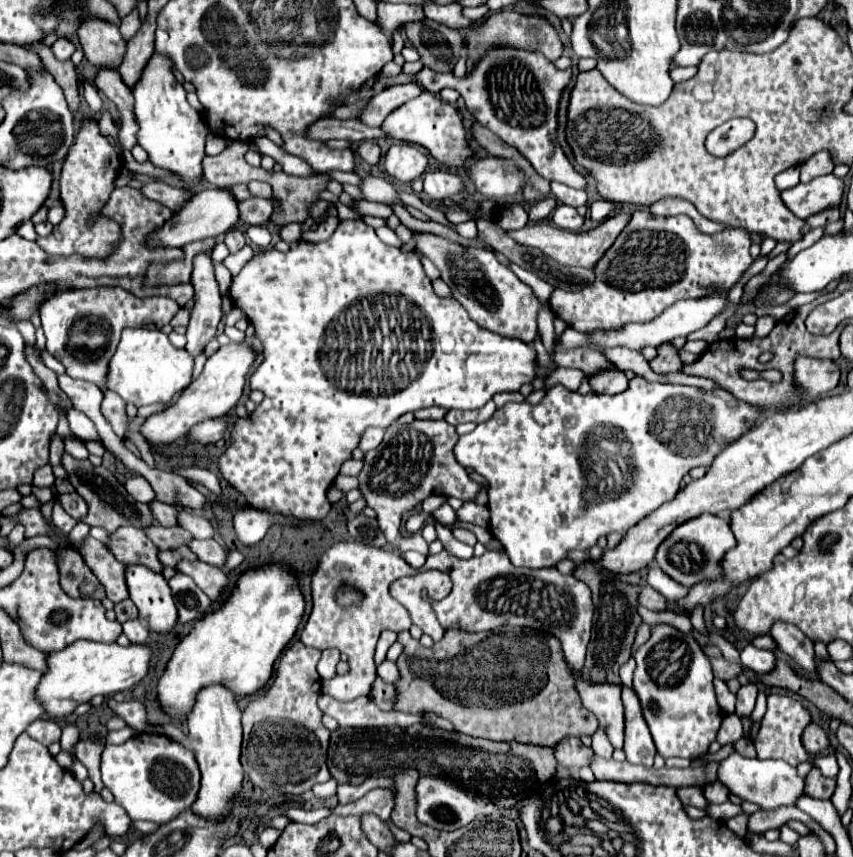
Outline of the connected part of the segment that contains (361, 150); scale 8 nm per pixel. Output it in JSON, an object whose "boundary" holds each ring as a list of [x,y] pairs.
{"boundary":[[[366,140],[366,142],[360,142],[358,146],[354,146],[356,154],[362,156],[362,160],[366,160],[370,166],[376,166],[380,162],[380,146],[372,140]]]}

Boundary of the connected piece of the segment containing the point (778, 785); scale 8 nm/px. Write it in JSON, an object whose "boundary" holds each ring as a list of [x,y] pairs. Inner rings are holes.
{"boundary":[[[732,752],[728,758],[720,760],[718,780],[742,800],[758,804],[762,810],[774,810],[782,806],[794,806],[796,798],[802,794],[804,780],[796,774],[796,768],[788,766],[784,760],[758,760],[744,758],[738,752]]]}

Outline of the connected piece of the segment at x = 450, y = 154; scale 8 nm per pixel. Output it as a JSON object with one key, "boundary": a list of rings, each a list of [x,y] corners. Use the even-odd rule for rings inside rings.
{"boundary":[[[422,92],[414,100],[406,102],[398,110],[394,110],[392,116],[388,116],[384,120],[382,128],[390,138],[424,146],[444,166],[464,168],[466,162],[474,156],[474,150],[466,142],[466,130],[462,126],[462,120],[458,114],[454,114],[454,106],[436,98],[430,92]]]}

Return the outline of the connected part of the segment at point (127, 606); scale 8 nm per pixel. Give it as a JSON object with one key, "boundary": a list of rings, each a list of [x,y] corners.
{"boundary":[[[124,600],[124,602],[120,602],[120,604],[114,604],[114,612],[116,612],[116,614],[122,614],[122,624],[124,624],[126,620],[138,618],[138,610],[136,610],[136,606],[134,606],[130,600]]]}

